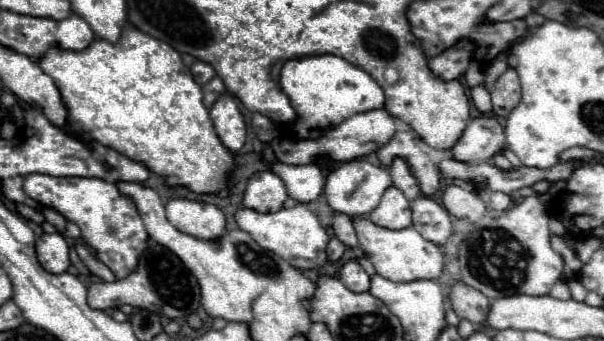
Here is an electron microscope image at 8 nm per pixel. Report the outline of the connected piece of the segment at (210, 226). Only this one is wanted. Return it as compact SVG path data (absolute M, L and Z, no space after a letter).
M171 198L165 204L165 210L169 222L185 234L205 240L215 240L225 234L225 216L213 204L187 198Z

